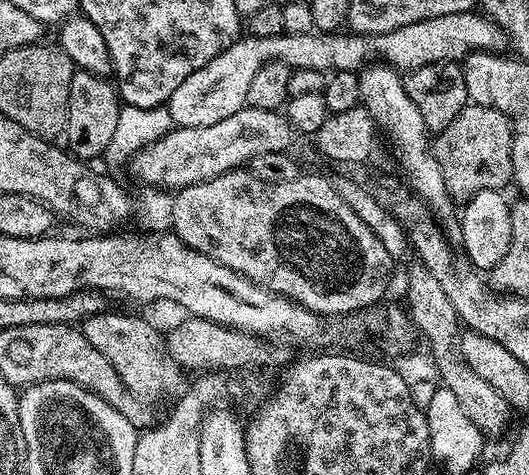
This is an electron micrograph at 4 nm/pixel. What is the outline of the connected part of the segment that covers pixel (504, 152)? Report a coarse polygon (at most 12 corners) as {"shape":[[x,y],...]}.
{"shape":[[468,104],[433,138],[456,203],[512,185],[511,119]]}

